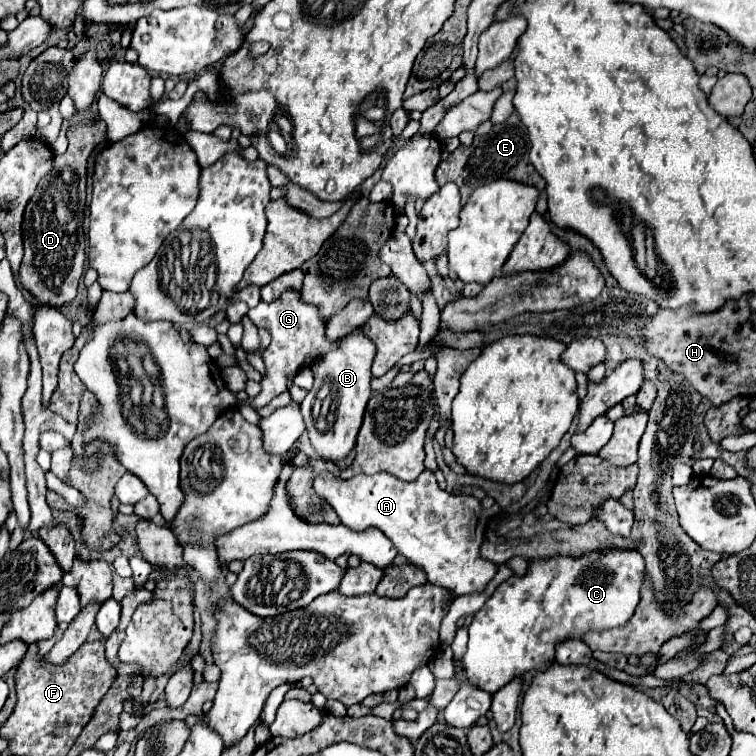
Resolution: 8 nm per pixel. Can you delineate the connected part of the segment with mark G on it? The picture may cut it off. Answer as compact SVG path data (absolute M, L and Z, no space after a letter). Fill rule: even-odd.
M286 289L282 293L280 299L264 303L260 301L254 309L248 311L248 317L254 321L256 327L264 327L272 341L266 349L266 353L262 353L264 363L266 363L266 375L260 381L262 391L256 397L248 397L246 401L238 401L238 405L250 405L254 409L260 409L264 405L268 405L276 395L284 393L288 387L286 383L304 367L312 367L314 363L318 363L330 349L338 347L338 343L342 339L328 339L326 337L326 321L320 317L320 309L314 303L306 303L300 295L300 291L296 293L294 289Z

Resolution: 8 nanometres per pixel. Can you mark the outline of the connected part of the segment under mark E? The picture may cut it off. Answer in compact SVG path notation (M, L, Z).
M512 113L504 123L494 125L486 137L474 137L474 143L470 147L460 145L446 161L442 161L436 167L436 181L438 185L454 181L460 187L462 203L470 199L476 187L492 183L496 179L510 179L510 181L534 185L534 179L528 177L530 173L534 173L528 153L530 153L530 141L528 141L526 127L520 123L518 115Z

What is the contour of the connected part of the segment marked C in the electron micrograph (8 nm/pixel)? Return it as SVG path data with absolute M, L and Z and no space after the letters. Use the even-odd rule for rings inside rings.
M598 549L580 557L554 555L548 559L530 559L528 571L522 577L512 575L506 579L484 607L472 617L468 651L462 657L462 665L456 665L456 679L468 679L484 691L496 693L502 685L514 677L554 663L556 645L566 639L582 639L588 631L604 631L622 627L634 615L640 603L640 589L644 583L644 557L636 549Z

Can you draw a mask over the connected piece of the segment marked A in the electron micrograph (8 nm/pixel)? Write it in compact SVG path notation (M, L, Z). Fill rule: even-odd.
M424 469L416 481L400 481L396 475L386 471L376 475L356 475L352 479L340 479L338 475L324 471L314 479L312 489L316 491L316 495L326 499L336 509L340 521L346 527L354 531L378 527L394 543L398 553L402 553L410 563L426 571L430 583L446 587L454 595L482 591L496 573L496 564L480 555L480 545L486 537L488 521L492 521L492 517L496 517L502 511L500 505L484 509L480 499L472 495L456 495L456 493L442 491L436 481L436 475L430 469Z

